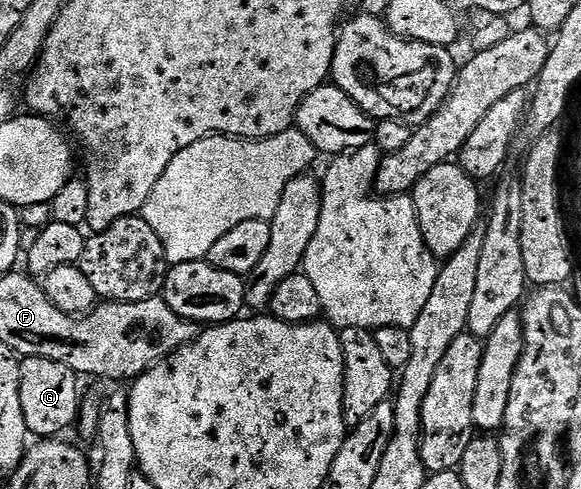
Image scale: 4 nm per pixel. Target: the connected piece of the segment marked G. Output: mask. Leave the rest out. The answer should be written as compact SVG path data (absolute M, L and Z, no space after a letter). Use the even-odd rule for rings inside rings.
M27 357L20 362L21 366L21 406L23 419L30 434L37 439L53 439L64 429L73 429L79 416L77 401L78 374L63 363L55 363L42 357Z

